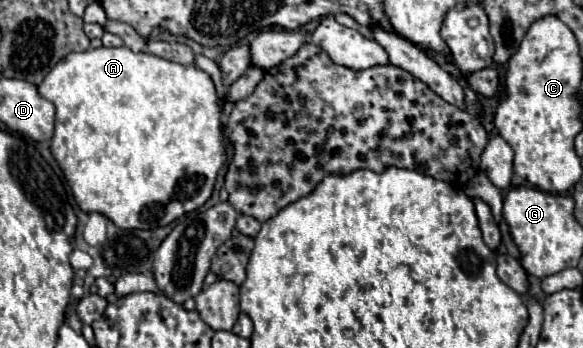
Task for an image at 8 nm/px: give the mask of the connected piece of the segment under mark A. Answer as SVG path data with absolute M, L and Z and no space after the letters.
M101 46L101 48L89 48L87 52L71 52L69 56L59 60L57 66L37 86L37 90L45 100L53 102L57 108L55 134L51 140L51 154L57 160L59 168L63 170L63 176L65 176L67 184L71 186L75 202L79 204L79 208L83 212L87 212L87 214L99 212L99 214L107 216L117 228L123 228L123 230L133 230L133 228L153 230L153 228L171 224L173 220L181 218L183 214L187 214L191 210L197 210L211 196L217 172L225 162L225 146L223 146L223 134L221 134L221 106L217 104L215 84L209 78L209 74L205 74L203 70L199 70L195 66L181 66L181 64L163 60L159 56L147 54L147 52L131 52L127 46L121 46L121 48L103 48Z

